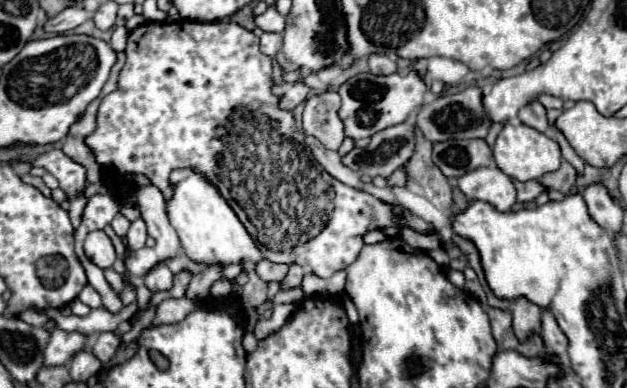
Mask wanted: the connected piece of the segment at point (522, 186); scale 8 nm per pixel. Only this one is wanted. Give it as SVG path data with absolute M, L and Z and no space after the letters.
M513 181L513 185L517 189L517 201L521 201L521 203L533 201L541 191L545 191L543 185L539 185L539 181L525 181L525 183Z

